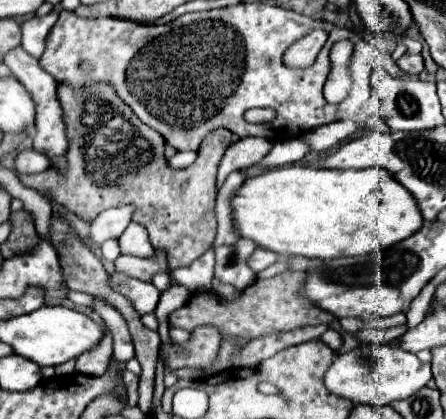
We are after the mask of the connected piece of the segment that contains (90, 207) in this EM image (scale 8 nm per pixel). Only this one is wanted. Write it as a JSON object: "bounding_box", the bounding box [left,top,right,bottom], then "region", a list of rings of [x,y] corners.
{"bounding_box":[18,84,236,270],"region":[[[66,84],[58,86],[58,102],[64,110],[64,124],[66,124],[66,136],[68,136],[68,152],[66,152],[66,170],[60,172],[58,168],[50,166],[40,174],[18,174],[18,180],[40,192],[42,196],[48,196],[48,200],[62,204],[68,212],[76,214],[82,220],[94,220],[96,214],[100,214],[106,208],[116,208],[124,204],[132,204],[134,214],[132,222],[144,224],[148,230],[150,244],[156,250],[164,250],[168,258],[170,270],[190,266],[196,258],[200,258],[214,240],[216,234],[216,216],[214,216],[214,204],[216,204],[216,170],[220,164],[222,154],[226,148],[236,142],[236,134],[232,134],[226,128],[212,130],[204,142],[198,148],[198,158],[192,166],[174,170],[166,164],[164,158],[164,138],[160,132],[152,130],[144,122],[140,122],[136,116],[132,116],[130,106],[126,106],[112,88],[108,86],[88,86],[84,92],[72,92]]]}

